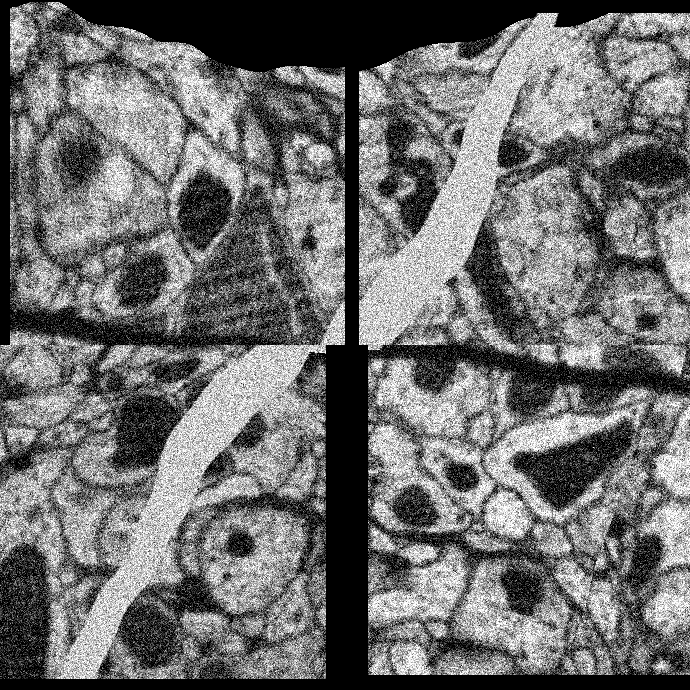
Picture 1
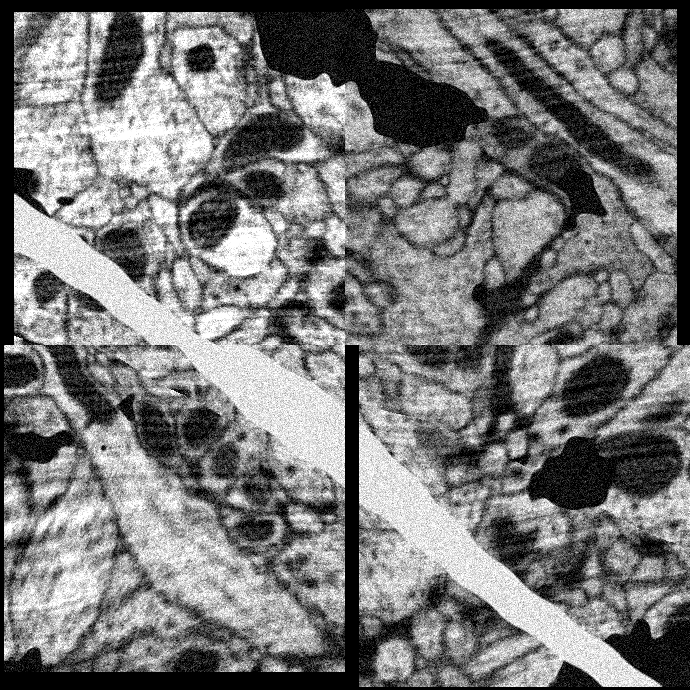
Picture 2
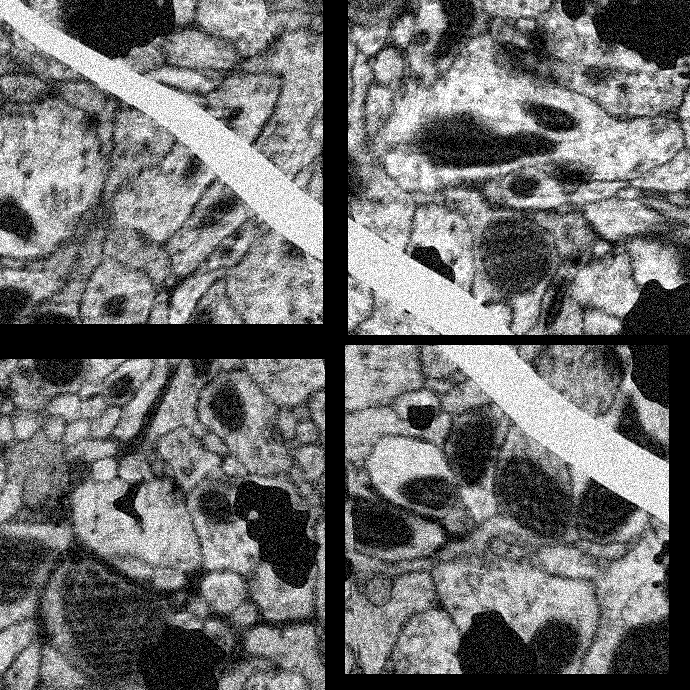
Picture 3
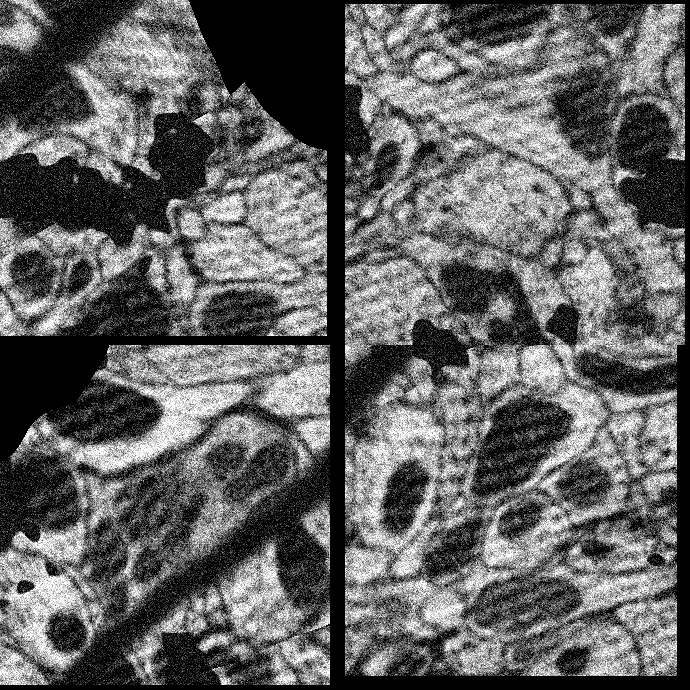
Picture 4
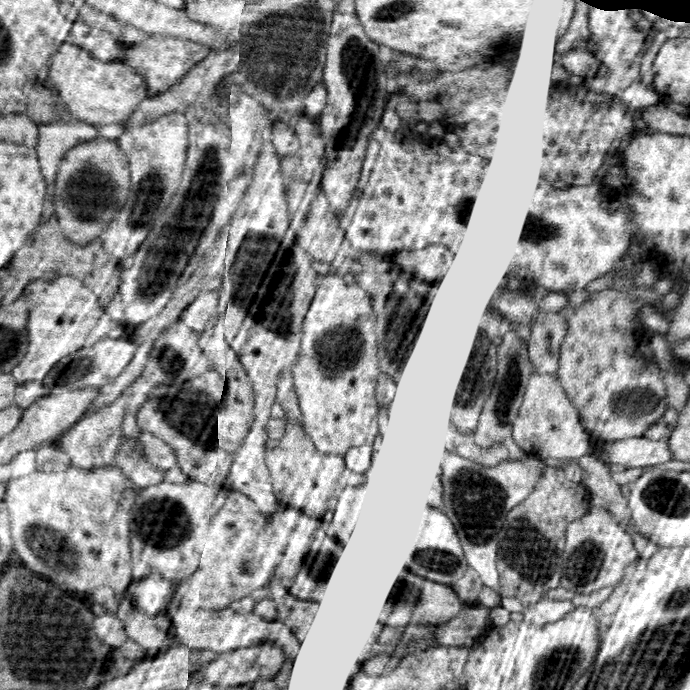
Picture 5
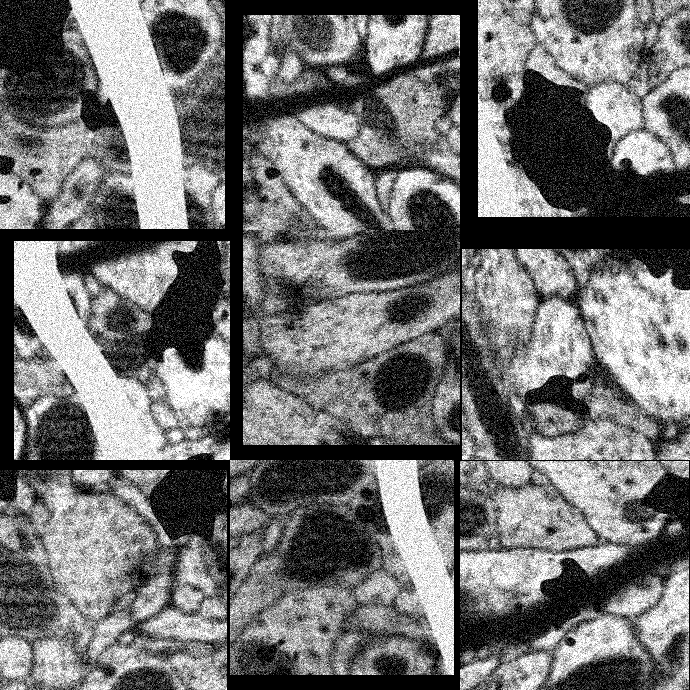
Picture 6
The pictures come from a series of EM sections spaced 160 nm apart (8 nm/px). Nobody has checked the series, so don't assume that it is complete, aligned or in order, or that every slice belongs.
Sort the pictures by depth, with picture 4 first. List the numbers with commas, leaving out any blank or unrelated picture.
4, 1, 6, 5, 3, 2

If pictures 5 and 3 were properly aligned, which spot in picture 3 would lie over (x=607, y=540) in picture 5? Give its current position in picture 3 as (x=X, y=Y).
(x=645, y=435)

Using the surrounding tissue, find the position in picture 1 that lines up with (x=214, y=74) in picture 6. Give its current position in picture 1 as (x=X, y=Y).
(x=232, y=257)

